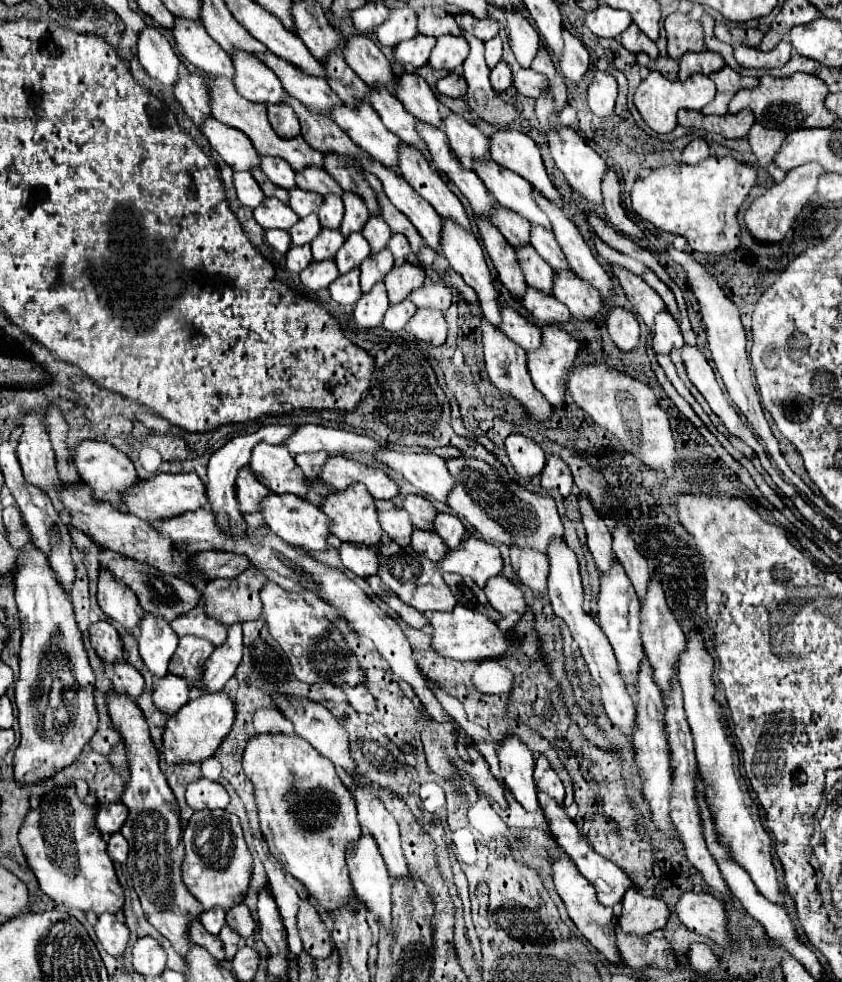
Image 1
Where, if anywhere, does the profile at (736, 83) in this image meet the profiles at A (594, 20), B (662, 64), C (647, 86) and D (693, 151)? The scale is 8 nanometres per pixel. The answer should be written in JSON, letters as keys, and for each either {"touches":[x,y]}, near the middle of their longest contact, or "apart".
{"A":"apart","B":"apart","C":{"touches":[715,92]},"D":"apart"}

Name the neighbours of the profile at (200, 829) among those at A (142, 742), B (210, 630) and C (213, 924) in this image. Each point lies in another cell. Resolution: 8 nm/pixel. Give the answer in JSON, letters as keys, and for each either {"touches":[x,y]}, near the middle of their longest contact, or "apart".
{"A":{"touches":[181,872]},"B":"apart","C":{"touches":[222,908]}}

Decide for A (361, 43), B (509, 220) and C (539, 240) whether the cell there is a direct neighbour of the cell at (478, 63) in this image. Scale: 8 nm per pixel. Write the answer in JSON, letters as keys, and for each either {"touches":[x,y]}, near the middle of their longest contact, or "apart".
{"A":"apart","B":"apart","C":"apart"}

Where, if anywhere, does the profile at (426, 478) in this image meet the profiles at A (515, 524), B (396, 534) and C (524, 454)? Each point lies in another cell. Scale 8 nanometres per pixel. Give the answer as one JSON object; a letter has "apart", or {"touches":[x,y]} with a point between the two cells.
{"A":{"touches":[451,479]},"B":"apart","C":"apart"}

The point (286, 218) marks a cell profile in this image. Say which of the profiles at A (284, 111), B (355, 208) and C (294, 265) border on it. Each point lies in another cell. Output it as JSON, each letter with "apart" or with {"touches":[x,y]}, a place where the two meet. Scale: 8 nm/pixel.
{"A":"apart","B":"apart","C":"apart"}

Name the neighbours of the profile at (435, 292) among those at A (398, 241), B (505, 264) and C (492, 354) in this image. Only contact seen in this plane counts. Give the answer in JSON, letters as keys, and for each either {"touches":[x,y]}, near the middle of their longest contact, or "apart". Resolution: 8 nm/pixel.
{"A":"apart","B":"apart","C":"apart"}

